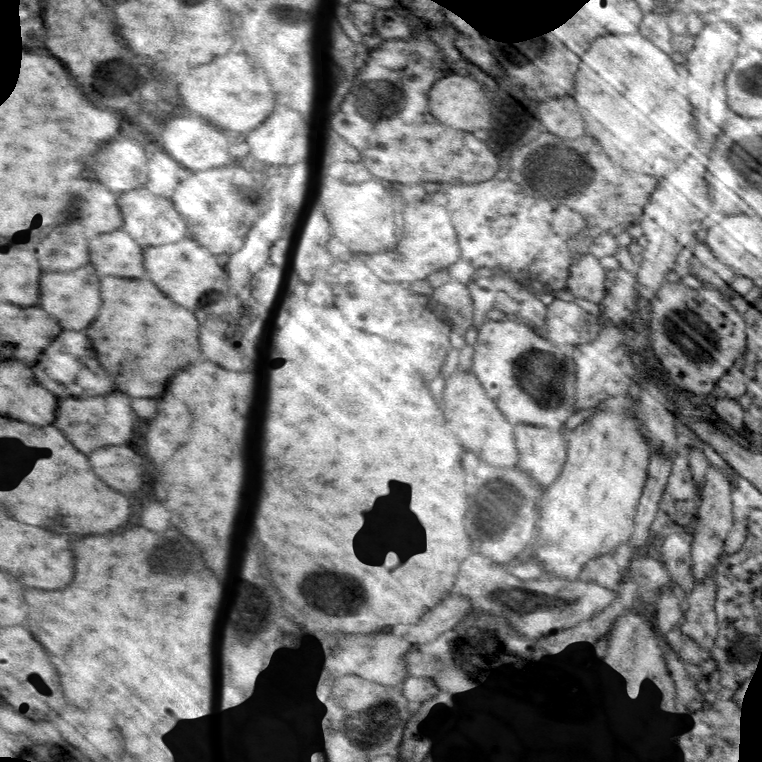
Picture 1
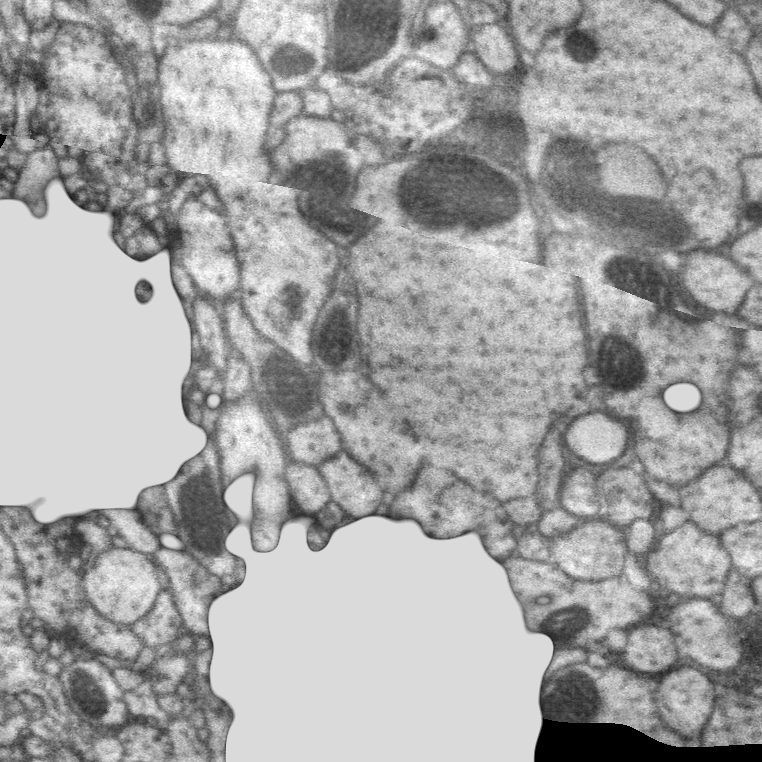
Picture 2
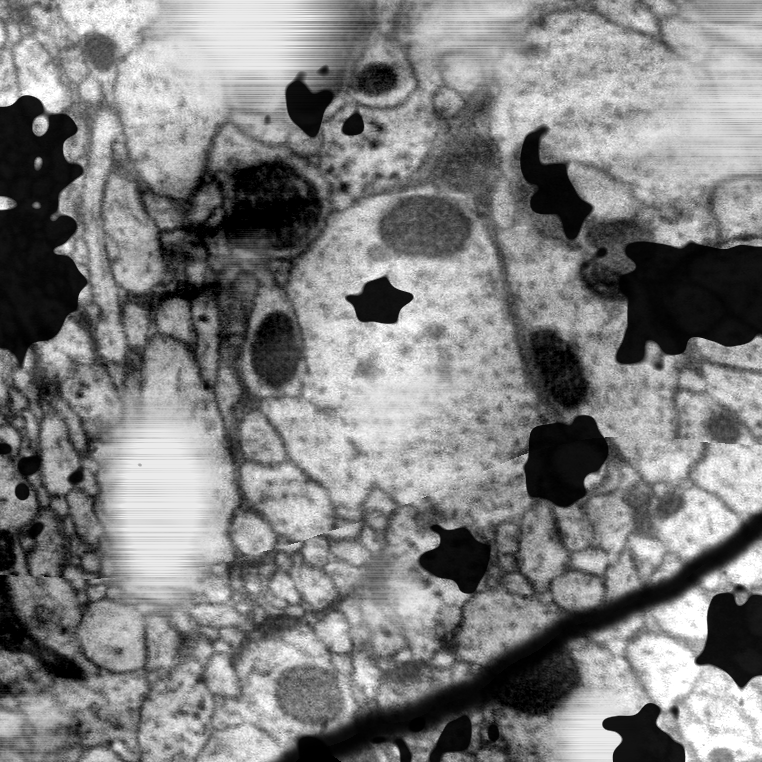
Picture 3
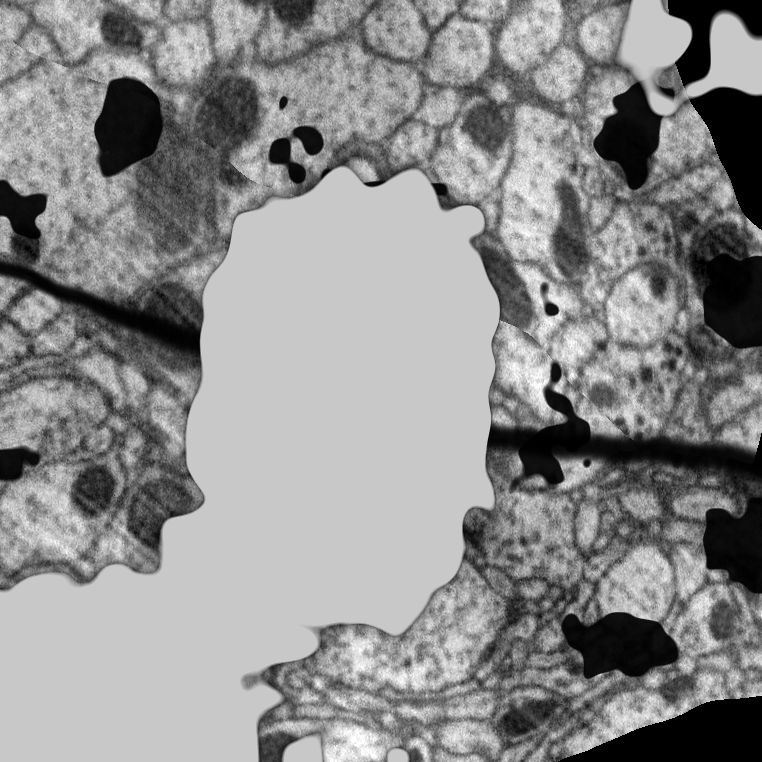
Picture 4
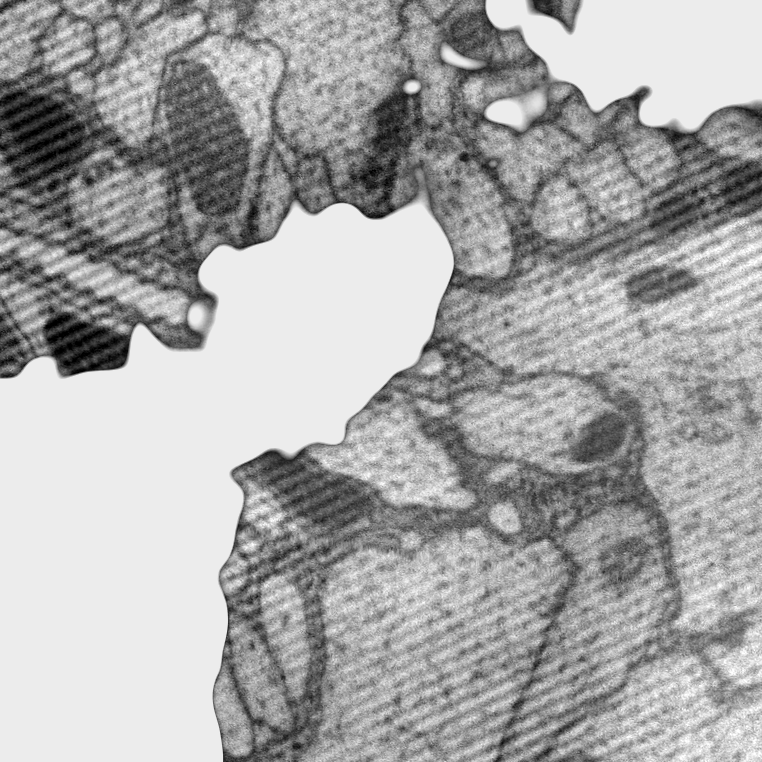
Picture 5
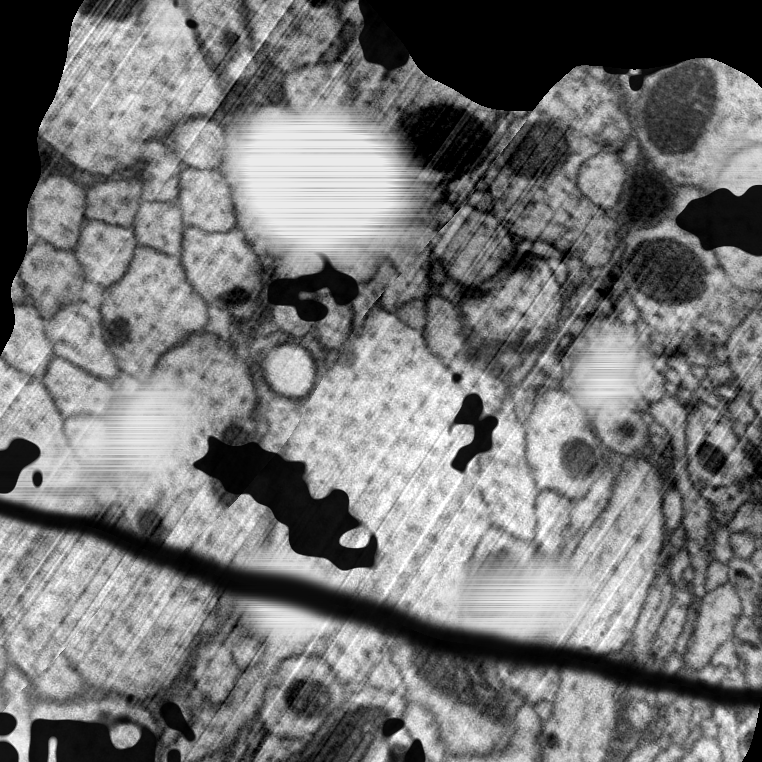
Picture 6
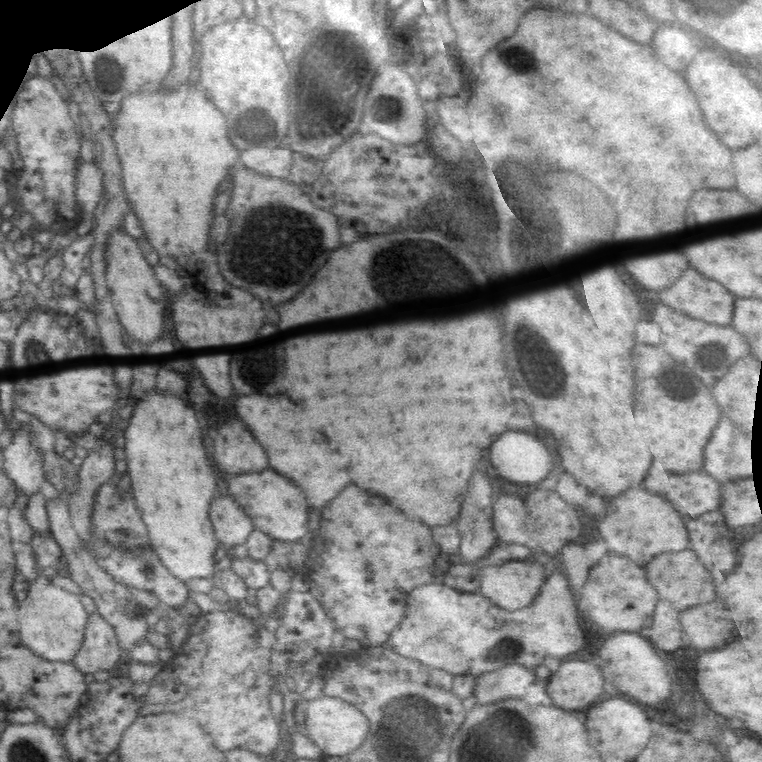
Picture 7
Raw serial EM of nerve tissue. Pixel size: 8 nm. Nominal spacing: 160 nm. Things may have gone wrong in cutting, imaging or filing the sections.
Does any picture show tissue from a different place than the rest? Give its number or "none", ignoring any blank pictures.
5

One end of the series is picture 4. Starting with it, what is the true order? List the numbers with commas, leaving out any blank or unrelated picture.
4, 2, 7, 3, 6, 1

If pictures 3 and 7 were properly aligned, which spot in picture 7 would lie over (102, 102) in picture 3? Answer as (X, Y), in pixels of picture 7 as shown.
(93, 119)

